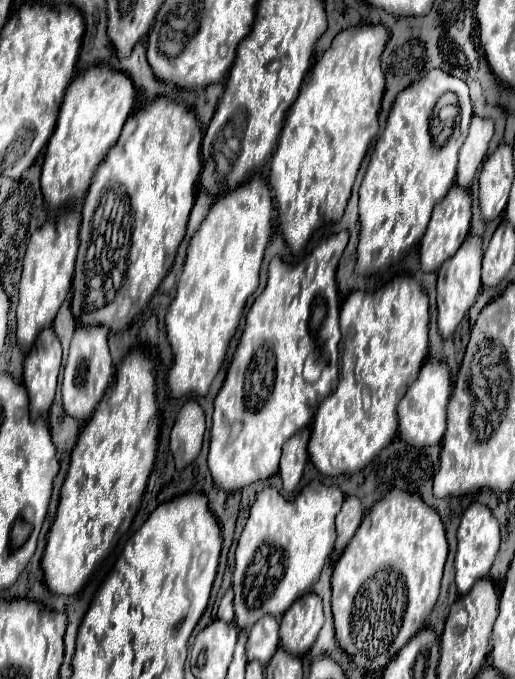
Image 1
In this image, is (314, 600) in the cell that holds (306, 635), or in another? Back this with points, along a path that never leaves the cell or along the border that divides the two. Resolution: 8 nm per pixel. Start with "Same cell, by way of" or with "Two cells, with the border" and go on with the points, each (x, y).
Same cell, by way of (308, 634), (318, 619)

